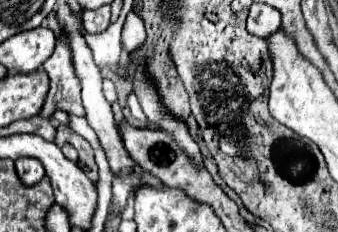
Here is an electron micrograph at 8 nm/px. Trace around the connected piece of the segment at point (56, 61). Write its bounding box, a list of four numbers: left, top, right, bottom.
[42,23,84,119]

